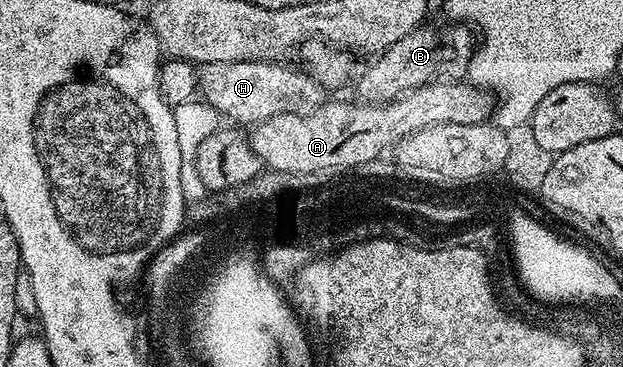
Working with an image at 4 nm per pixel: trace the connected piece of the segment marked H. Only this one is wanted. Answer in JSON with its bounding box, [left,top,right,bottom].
[199,61,325,125]

